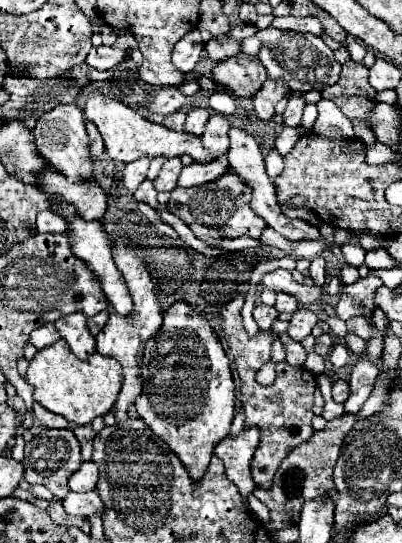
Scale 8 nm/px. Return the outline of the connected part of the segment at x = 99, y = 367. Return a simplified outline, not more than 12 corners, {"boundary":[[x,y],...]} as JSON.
{"boundary":[[69,345],[37,351],[33,399],[73,427],[107,415],[119,363]]}

